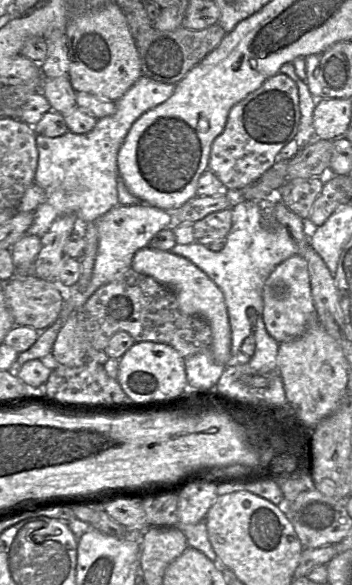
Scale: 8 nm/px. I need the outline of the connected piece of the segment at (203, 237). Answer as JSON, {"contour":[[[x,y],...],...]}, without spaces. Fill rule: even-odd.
{"contour":[[[231,208],[213,212],[192,224],[195,242],[208,246],[216,240],[226,239],[232,227]]]}

